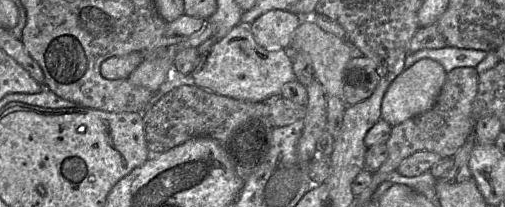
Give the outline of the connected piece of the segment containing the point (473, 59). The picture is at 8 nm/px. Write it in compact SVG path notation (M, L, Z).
M446 46L439 49L423 49L414 53L409 53L405 58L404 68L411 67L423 58L429 58L440 63L448 73L459 67L473 67L484 60L488 52L474 49L462 49Z

